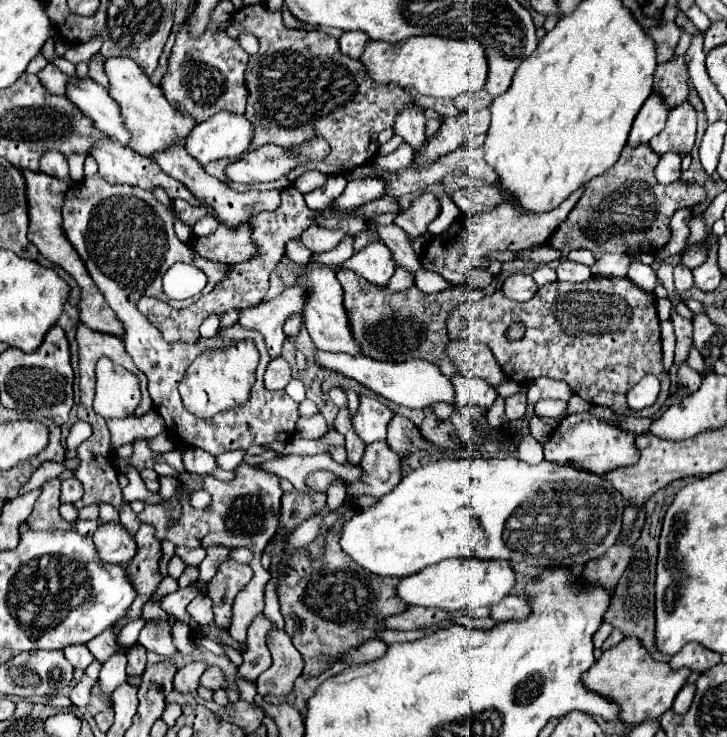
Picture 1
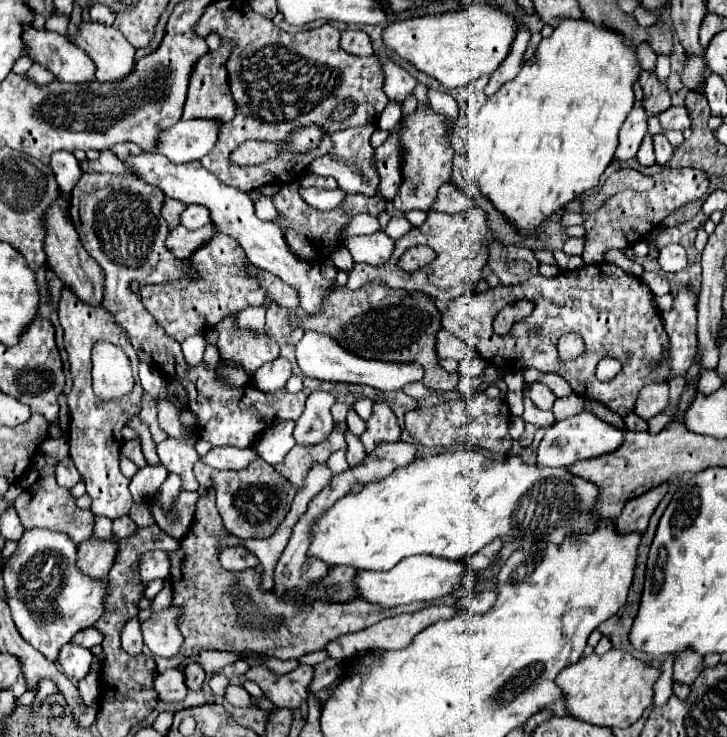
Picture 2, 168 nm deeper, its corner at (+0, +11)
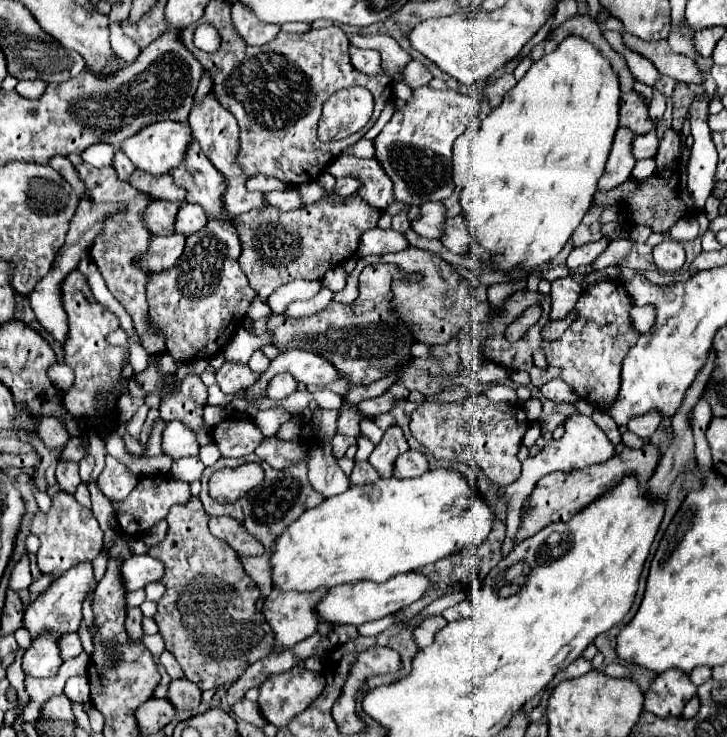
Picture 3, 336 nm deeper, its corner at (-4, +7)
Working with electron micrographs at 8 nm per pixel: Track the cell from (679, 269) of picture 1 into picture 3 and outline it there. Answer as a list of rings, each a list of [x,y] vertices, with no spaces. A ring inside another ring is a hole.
[[[667,239],[653,247],[653,259],[655,259],[655,265],[659,271],[677,273],[681,269],[681,265],[685,263],[685,249],[681,243]]]

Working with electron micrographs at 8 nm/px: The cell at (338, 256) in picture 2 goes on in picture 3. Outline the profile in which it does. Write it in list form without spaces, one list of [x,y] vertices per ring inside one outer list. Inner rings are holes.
[[[339,265],[339,267],[335,267],[335,269],[331,269],[331,271],[325,273],[325,277],[321,279],[321,285],[327,287],[327,289],[331,289],[333,293],[337,293],[337,289],[343,289],[345,281],[347,281],[347,275],[345,275],[343,267]]]

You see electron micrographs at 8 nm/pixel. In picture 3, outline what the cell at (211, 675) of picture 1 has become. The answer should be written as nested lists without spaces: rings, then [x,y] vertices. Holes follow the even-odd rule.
[[[177,679],[177,681],[169,683],[167,701],[171,701],[171,705],[175,705],[177,711],[195,709],[201,703],[201,691],[195,683],[191,683],[187,679]]]

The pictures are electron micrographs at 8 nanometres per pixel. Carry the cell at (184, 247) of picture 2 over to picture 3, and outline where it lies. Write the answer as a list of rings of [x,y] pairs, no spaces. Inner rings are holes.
[[[185,235],[171,237],[151,237],[151,245],[143,257],[139,257],[139,269],[147,269],[147,273],[159,273],[161,269],[169,269],[181,257],[185,247]]]

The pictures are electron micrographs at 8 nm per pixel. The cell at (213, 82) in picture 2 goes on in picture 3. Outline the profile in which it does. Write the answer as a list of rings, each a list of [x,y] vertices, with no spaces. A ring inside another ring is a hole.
[[[209,93],[199,105],[193,105],[191,115],[189,115],[189,125],[191,125],[193,137],[199,141],[201,149],[203,149],[205,157],[211,159],[215,169],[219,169],[219,173],[227,181],[227,193],[223,193],[223,203],[227,205],[227,211],[231,213],[231,217],[237,217],[239,213],[263,207],[265,205],[263,195],[261,193],[247,193],[247,189],[245,189],[247,175],[243,173],[243,169],[239,169],[239,161],[237,161],[239,125],[237,125],[237,119],[223,105],[219,105],[215,95]]]

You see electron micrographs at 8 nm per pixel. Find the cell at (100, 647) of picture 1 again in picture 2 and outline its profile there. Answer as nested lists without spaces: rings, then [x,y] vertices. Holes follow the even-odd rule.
[[[87,627],[87,629],[79,631],[73,637],[73,643],[79,643],[79,645],[91,649],[93,645],[101,645],[103,643],[103,633],[99,633],[99,629],[95,629],[95,627]]]

